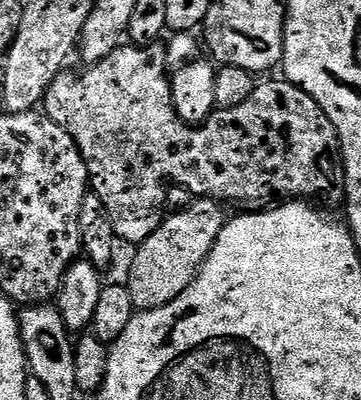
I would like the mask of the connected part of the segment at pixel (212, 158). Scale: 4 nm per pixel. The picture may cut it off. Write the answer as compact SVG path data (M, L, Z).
M164 43L148 44L146 48L136 46L116 48L111 54L107 54L107 58L103 58L98 64L88 65L84 70L86 72L81 72L78 76L73 72L69 72L70 70L62 70L53 79L51 86L45 91L43 112L44 115L51 117L56 124L63 126L63 130L67 130L67 134L71 134L75 146L79 146L79 154L89 171L89 183L92 193L100 197L103 204L107 206L107 214L115 226L118 237L124 243L126 240L130 246L141 244L160 226L163 213L166 211L169 202L169 190L171 186L188 188L194 197L197 198L208 198L218 202L230 200L233 204L253 204L249 206L260 205L257 204L260 200L269 200L272 196L281 196L277 198L304 198L306 201L320 202L322 205L344 205L345 163L343 162L343 154L341 153L339 130L335 130L335 122L331 122L331 118L327 118L327 114L323 114L323 106L319 106L319 102L315 102L315 98L311 98L311 94L307 94L289 80L278 78L278 80L269 80L266 84L258 83L254 87L251 98L247 98L247 102L239 102L239 106L235 106L234 108L217 108L202 124L194 126L185 124L179 118L179 114L173 105L171 67Z

